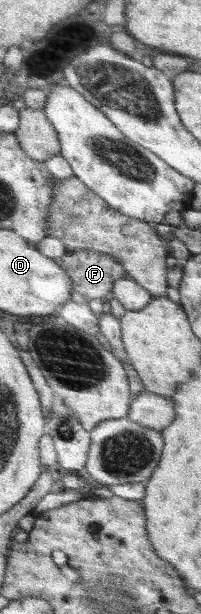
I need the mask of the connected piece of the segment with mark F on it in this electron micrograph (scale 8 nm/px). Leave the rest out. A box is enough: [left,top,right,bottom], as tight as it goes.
[57,249,128,299]

